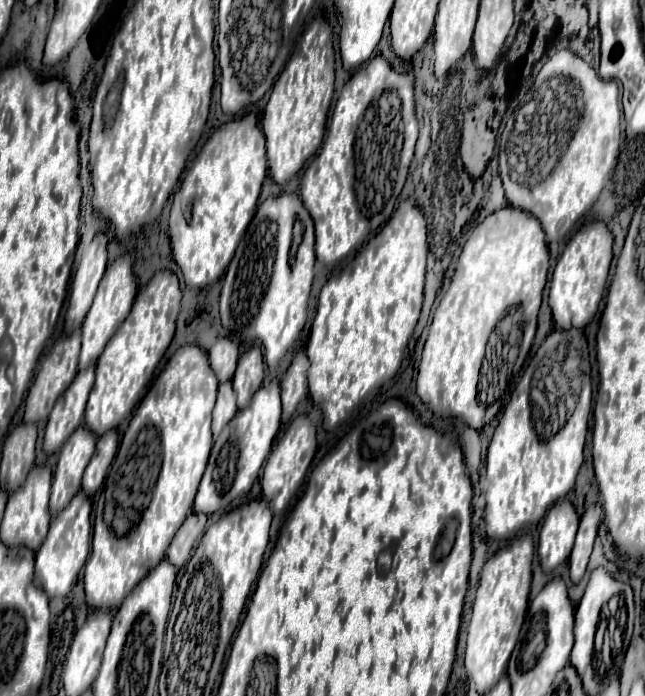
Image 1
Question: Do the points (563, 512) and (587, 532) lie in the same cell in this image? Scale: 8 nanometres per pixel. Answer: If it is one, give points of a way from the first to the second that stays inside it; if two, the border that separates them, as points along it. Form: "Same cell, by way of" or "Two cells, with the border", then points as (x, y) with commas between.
Two cells, with the border (566, 567), (572, 549), (574, 548), (575, 536), (577, 535), (579, 529), (579, 520), (581, 519), (581, 517)

